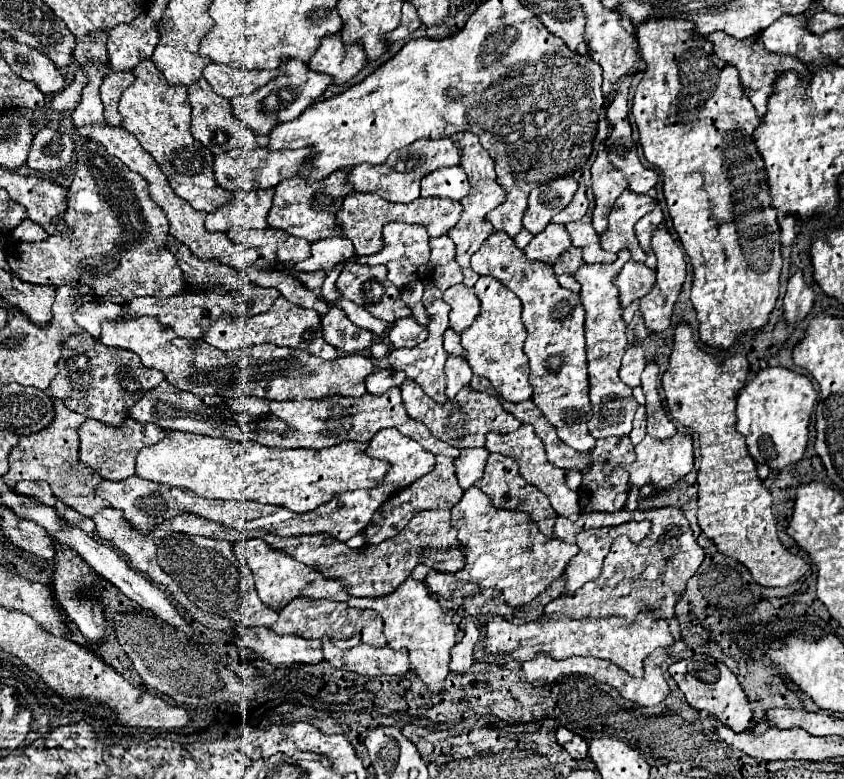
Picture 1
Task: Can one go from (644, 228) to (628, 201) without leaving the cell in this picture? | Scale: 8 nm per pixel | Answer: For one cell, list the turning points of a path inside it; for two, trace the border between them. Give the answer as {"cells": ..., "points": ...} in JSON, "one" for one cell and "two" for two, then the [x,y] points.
{"cells":"two","points":[[644,263],[647,259],[647,254],[643,252],[640,242],[637,242],[634,227],[645,214],[648,214],[654,208],[657,201]]}

